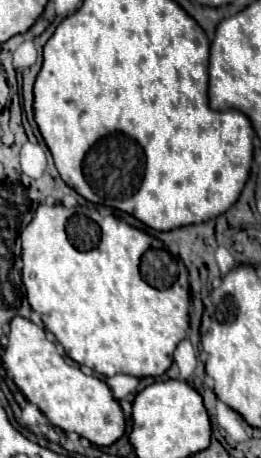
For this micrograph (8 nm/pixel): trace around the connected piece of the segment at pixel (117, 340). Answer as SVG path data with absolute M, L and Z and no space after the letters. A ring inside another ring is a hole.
M56 203L56 205L40 205L38 207L38 211L36 211L36 215L34 215L34 219L32 219L32 223L22 231L22 261L24 261L24 269L22 269L22 281L24 281L24 287L26 287L26 297L28 297L28 303L32 305L32 309L42 317L42 321L44 321L44 325L46 325L46 329L48 331L52 331L54 335L56 335L56 341L64 347L64 351L68 353L68 357L72 357L78 365L82 365L82 367L88 367L88 369L92 369L92 371L96 371L96 373L100 373L100 375L104 375L104 377L114 377L116 373L126 373L126 375L134 375L134 377L158 377L158 375L162 375L170 365L172 365L172 353L174 353L174 349L176 349L176 345L182 341L182 339L186 338L186 331L190 327L190 306L191 306L191 294L190 294L190 285L188 281L188 273L186 267L184 267L184 263L180 261L180 259L176 259L168 249L166 249L166 245L162 243L162 241L158 241L156 237L150 237L146 231L142 231L142 229L138 229L138 227L132 227L132 225L128 225L126 221L122 221L122 219L118 219L114 213L110 213L110 211L102 211L98 205L92 205L92 203L88 203L88 205L78 205L78 207L74 207L74 209L66 209L64 205L60 205L60 203ZM72 217L76 217L78 219L78 223L76 223L76 245L70 241L70 237L68 237L68 225L70 225L70 219ZM172 275L178 275L178 278L174 283L172 283Z

